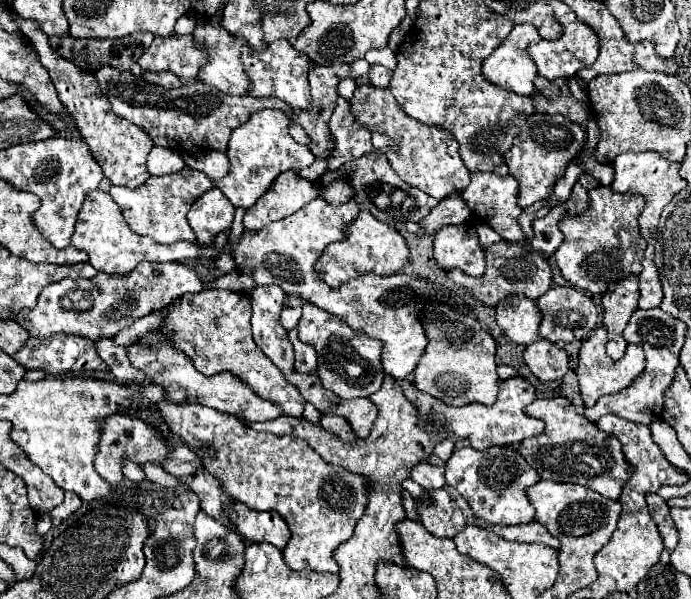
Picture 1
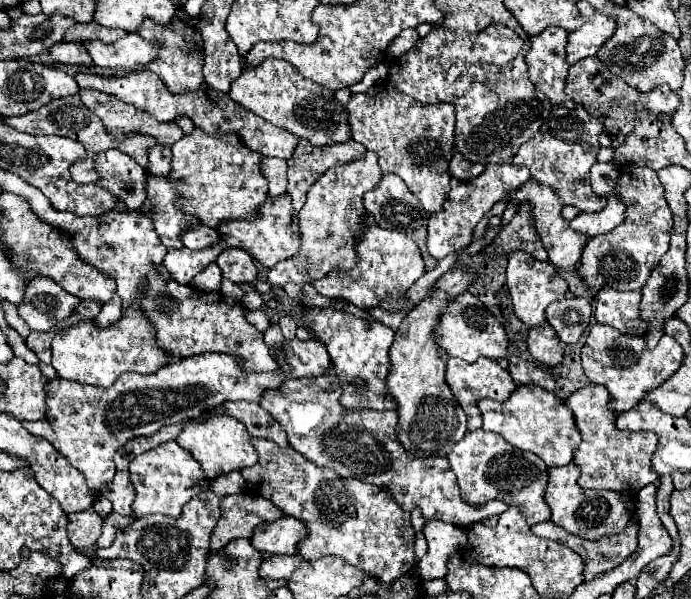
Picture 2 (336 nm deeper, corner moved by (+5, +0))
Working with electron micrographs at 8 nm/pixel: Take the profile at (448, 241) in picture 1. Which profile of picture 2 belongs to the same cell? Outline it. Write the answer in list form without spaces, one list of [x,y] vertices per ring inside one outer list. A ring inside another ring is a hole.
[[[486,165],[484,173],[456,185],[444,205],[440,213],[434,213],[428,219],[428,253],[434,259],[444,259],[448,253],[452,251],[460,251],[464,247],[468,247],[472,243],[472,229],[476,227],[476,223],[510,191],[514,191],[516,187],[520,187],[522,183],[526,183],[530,179],[530,171],[524,165]]]

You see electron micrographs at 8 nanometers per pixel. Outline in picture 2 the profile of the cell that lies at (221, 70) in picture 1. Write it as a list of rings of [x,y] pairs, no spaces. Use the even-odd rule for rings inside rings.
[[[264,59],[258,67],[244,69],[242,75],[232,81],[228,93],[244,109],[264,117],[276,127],[308,139],[314,147],[324,147],[350,139],[346,109],[334,99],[332,91],[324,91],[314,83],[308,83],[290,63],[278,59]]]

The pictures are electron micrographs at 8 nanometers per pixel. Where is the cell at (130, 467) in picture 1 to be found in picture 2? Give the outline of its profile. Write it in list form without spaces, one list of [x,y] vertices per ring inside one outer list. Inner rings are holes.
[[[166,441],[132,459],[130,479],[136,489],[136,499],[132,503],[132,513],[136,517],[144,517],[152,513],[180,517],[182,505],[188,499],[192,499],[196,493],[206,491],[210,487],[210,481],[204,475],[200,463],[190,455],[190,451],[184,451],[176,441]]]

